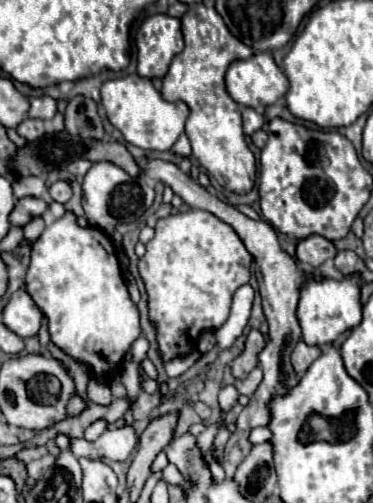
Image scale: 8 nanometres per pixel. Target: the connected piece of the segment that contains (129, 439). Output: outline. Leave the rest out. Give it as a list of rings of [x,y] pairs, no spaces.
[[[129,409],[124,419],[127,422],[125,428],[119,430],[105,430],[95,442],[87,442],[87,440],[71,440],[71,452],[79,458],[79,456],[87,456],[87,458],[109,458],[109,460],[117,460],[123,462],[133,454],[135,448],[135,432],[131,430],[131,422],[133,422],[132,411]]]

